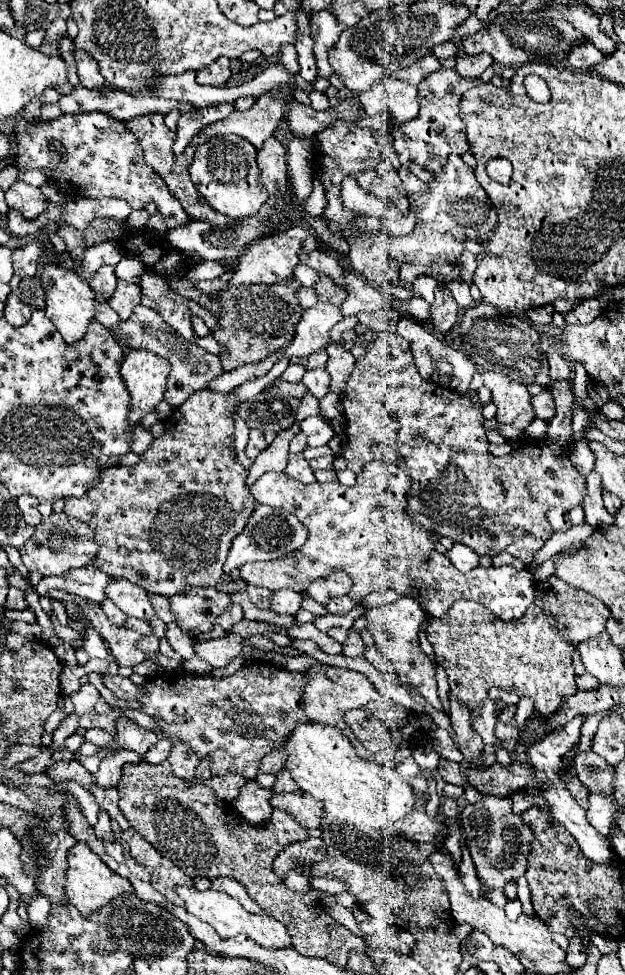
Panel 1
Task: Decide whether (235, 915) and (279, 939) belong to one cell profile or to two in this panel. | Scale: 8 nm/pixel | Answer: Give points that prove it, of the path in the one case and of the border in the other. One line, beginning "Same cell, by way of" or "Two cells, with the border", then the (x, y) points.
Same cell, by way of (267, 940)

